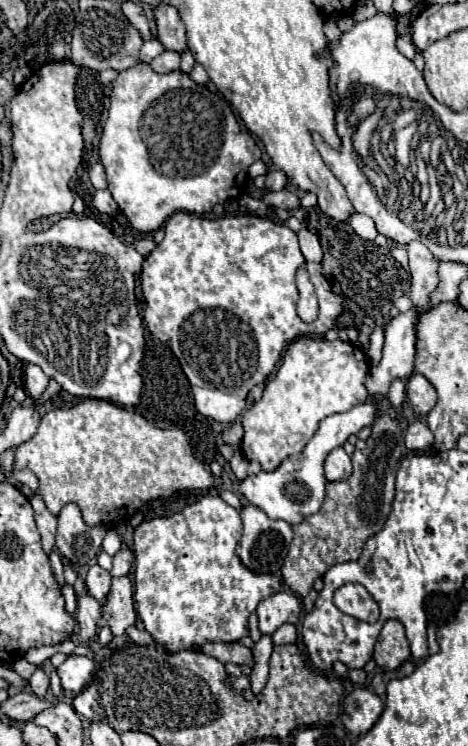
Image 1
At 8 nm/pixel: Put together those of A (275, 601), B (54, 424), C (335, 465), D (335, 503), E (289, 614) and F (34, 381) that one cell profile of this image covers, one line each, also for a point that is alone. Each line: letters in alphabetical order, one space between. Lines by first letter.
A E
B
C
D
F

